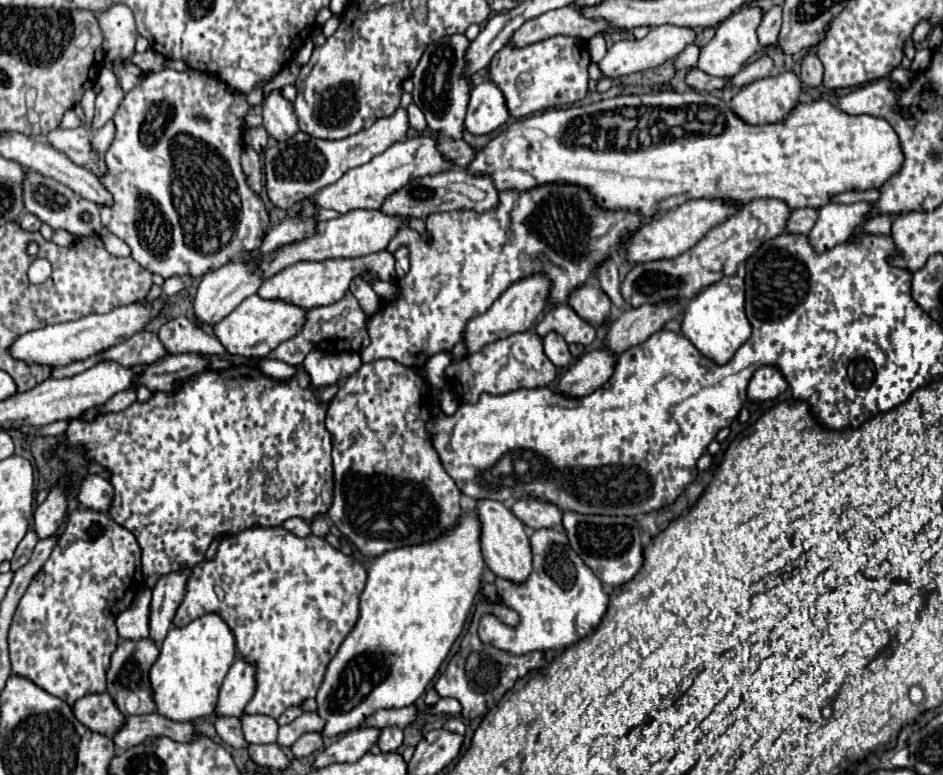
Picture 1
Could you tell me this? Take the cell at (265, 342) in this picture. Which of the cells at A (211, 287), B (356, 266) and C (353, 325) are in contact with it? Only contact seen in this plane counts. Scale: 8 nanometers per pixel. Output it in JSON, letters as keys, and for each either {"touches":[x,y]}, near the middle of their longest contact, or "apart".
{"A":{"touches":[235,308]},"B":{"touches":[283,301]},"C":{"touches":[290,337]}}

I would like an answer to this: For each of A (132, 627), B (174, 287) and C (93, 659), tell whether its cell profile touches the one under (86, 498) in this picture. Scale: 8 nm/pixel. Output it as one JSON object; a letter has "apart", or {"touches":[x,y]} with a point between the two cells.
{"A":"apart","B":"apart","C":{"touches":[92,509]}}

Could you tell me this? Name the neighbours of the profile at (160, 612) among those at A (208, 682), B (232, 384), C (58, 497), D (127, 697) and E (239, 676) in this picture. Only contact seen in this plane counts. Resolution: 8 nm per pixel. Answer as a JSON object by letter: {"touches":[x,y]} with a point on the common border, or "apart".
{"A":{"touches":[165,636]},"B":{"touches":[171,573]},"C":"apart","D":{"touches":[154,641]},"E":"apart"}

